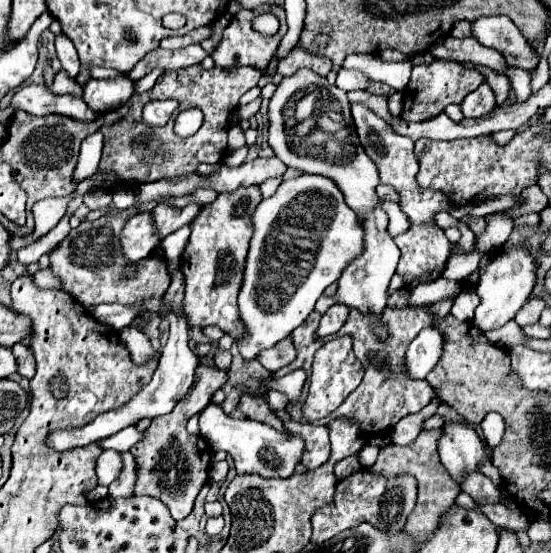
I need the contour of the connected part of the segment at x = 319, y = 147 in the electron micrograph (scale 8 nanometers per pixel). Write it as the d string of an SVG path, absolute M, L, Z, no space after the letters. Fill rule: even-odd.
M298 69L292 77L284 77L270 99L268 143L274 149L276 157L288 167L300 169L302 173L324 175L336 181L348 205L356 209L360 217L364 217L364 225L366 225L364 253L356 257L356 261L352 261L348 269L342 273L342 277L338 279L336 295L318 299L316 311L326 313L330 305L344 303L348 307L360 309L362 313L366 311L380 313L386 307L386 287L396 271L400 249L396 247L396 243L390 239L386 231L388 215L380 209L378 195L374 191L374 187L378 185L376 165L368 159L368 155L364 153L358 141L346 91L338 89L336 85L330 85L324 77L308 69ZM310 89L312 89L310 103L304 103L306 97L294 97L296 93L310 91Z

